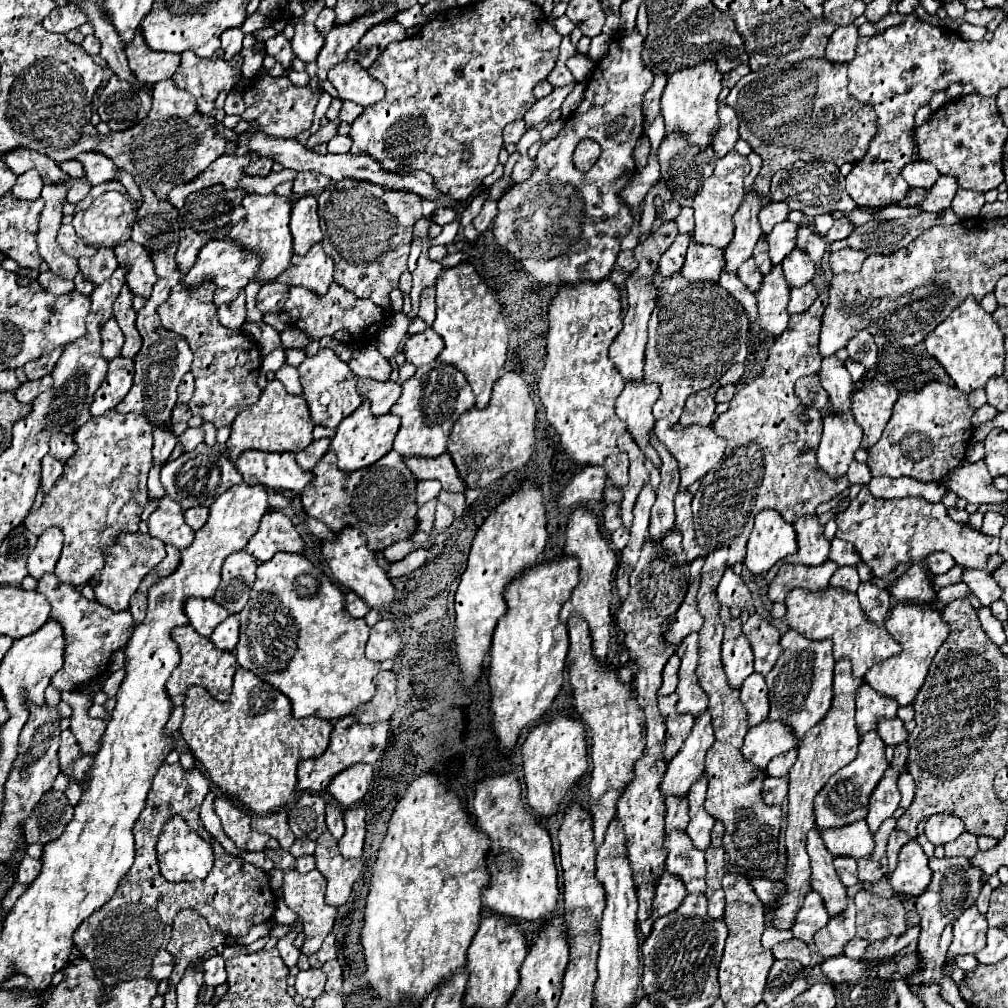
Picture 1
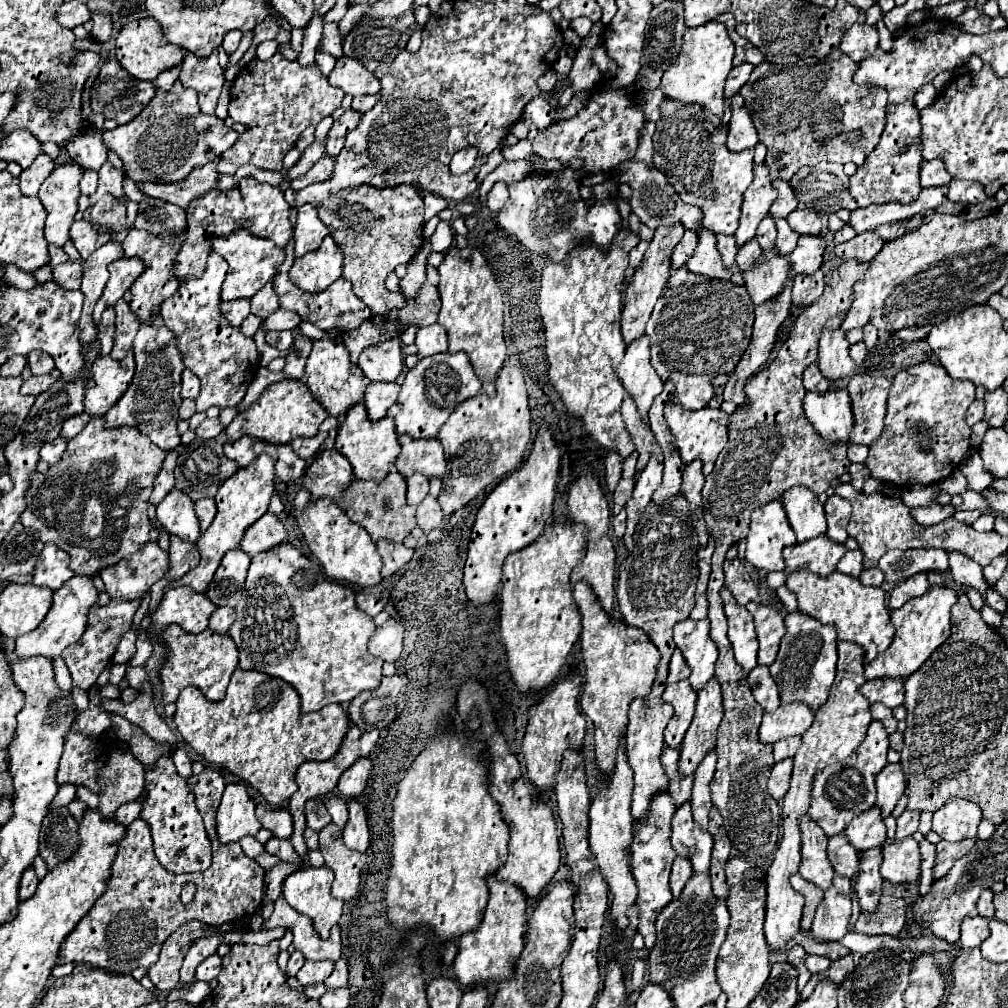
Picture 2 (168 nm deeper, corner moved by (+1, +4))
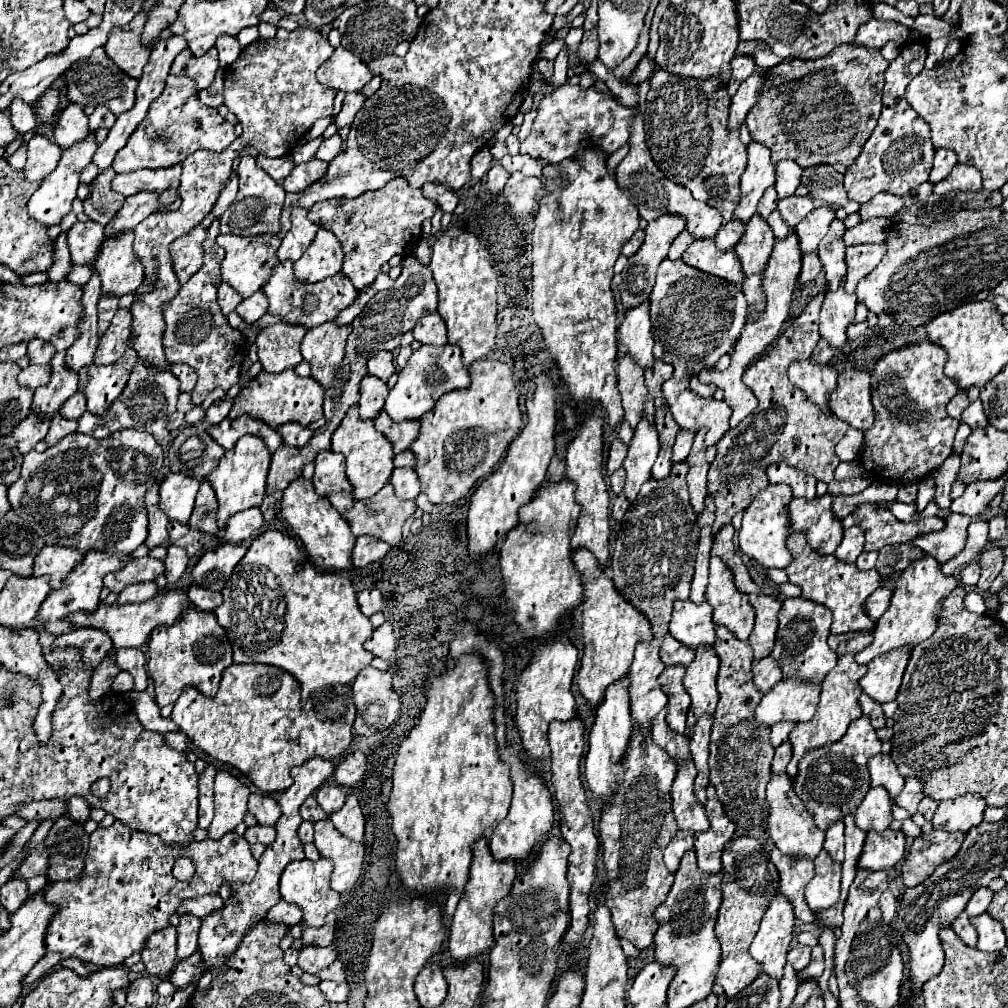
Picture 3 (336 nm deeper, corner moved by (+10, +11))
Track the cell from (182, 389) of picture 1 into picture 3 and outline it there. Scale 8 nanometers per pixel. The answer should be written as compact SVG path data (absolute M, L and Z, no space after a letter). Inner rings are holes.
M172 364L172 372L180 380L180 392L192 392L196 386L196 372L188 364Z

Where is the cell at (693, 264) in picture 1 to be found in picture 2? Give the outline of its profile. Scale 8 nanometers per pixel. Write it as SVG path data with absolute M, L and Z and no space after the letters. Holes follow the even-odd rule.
M701 231L699 233L699 245L693 253L693 257L687 261L689 271L707 275L707 277L717 277L717 279L731 279L731 271L725 269L721 261L721 253L715 247L715 235L711 231Z

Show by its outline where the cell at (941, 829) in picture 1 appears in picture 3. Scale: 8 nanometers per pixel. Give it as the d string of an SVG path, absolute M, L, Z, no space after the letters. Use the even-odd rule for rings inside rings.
M964 794L956 800L942 800L932 818L934 830L946 832L968 832L972 826L982 822L986 804L978 794Z

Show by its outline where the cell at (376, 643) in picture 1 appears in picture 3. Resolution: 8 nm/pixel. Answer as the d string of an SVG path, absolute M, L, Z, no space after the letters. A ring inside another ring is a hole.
M384 622L382 626L378 626L372 632L372 636L364 642L364 648L382 660L390 660L394 648L396 648L396 636L394 636L392 624Z

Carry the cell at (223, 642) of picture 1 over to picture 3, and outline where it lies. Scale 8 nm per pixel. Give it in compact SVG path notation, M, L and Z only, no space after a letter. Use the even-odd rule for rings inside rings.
M192 584L192 588L188 590L188 596L194 602L194 606L198 610L204 610L204 612L214 612L222 604L222 594L220 592L204 590L204 588L196 586L196 584Z

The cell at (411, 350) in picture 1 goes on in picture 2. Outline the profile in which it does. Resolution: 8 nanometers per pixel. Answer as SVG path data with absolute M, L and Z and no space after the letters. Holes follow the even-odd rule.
M435 323L429 327L421 327L417 331L415 345L419 347L419 357L427 357L433 353L443 353L447 351L447 331L443 325Z

